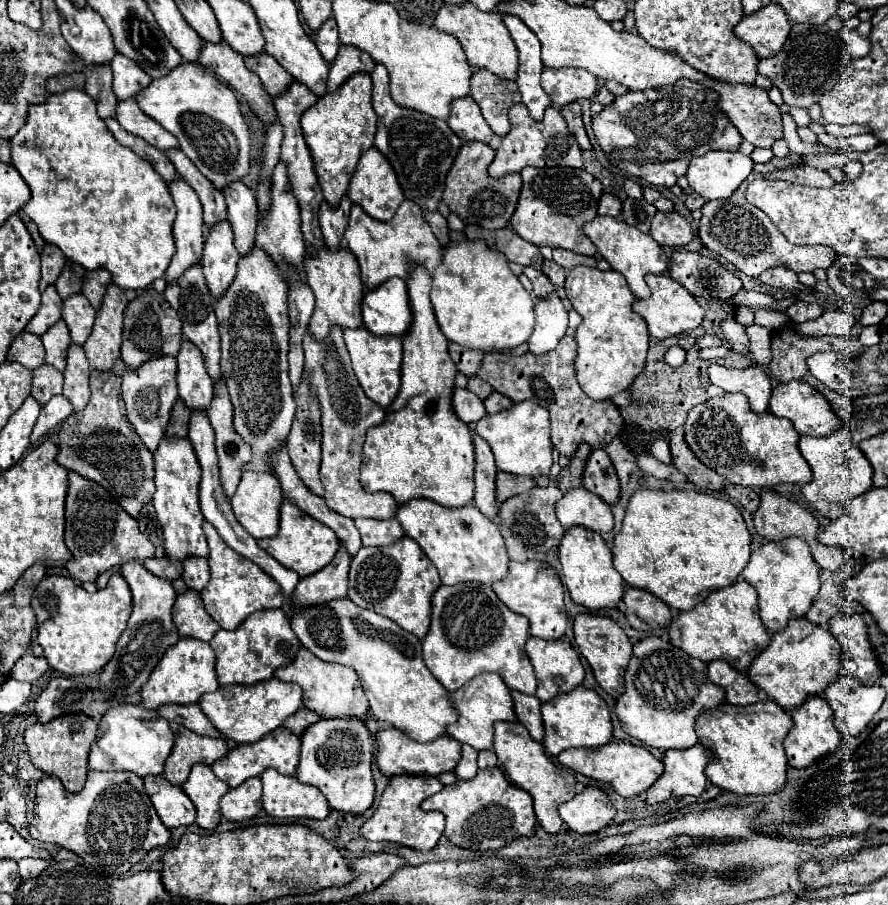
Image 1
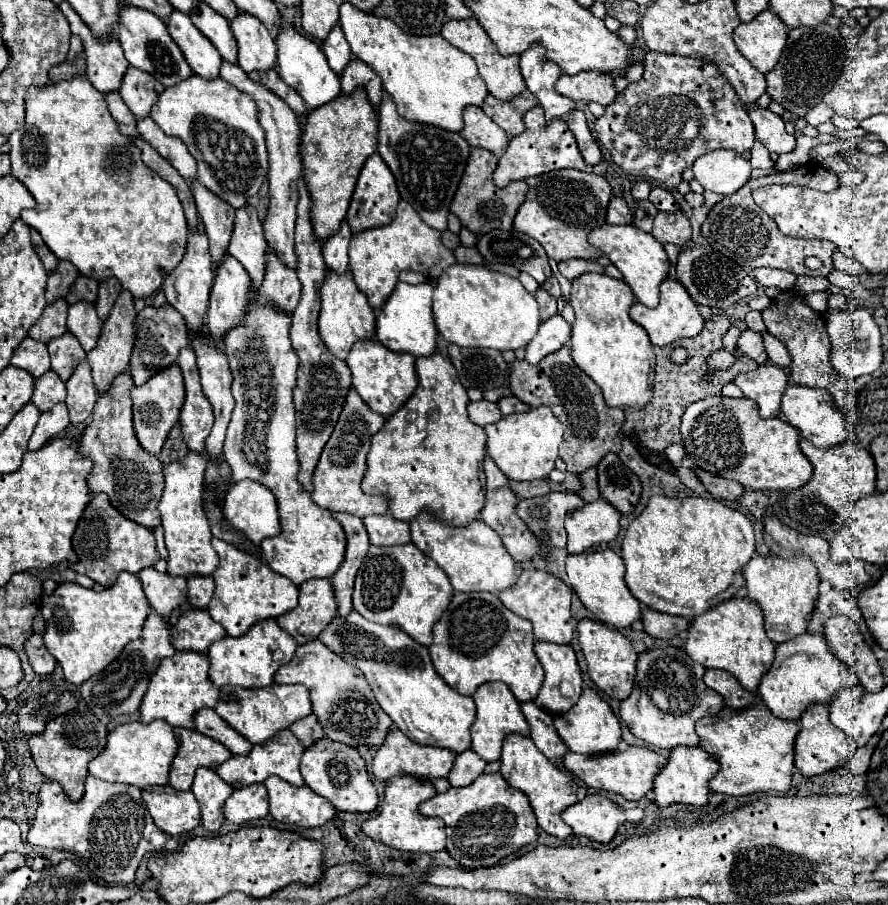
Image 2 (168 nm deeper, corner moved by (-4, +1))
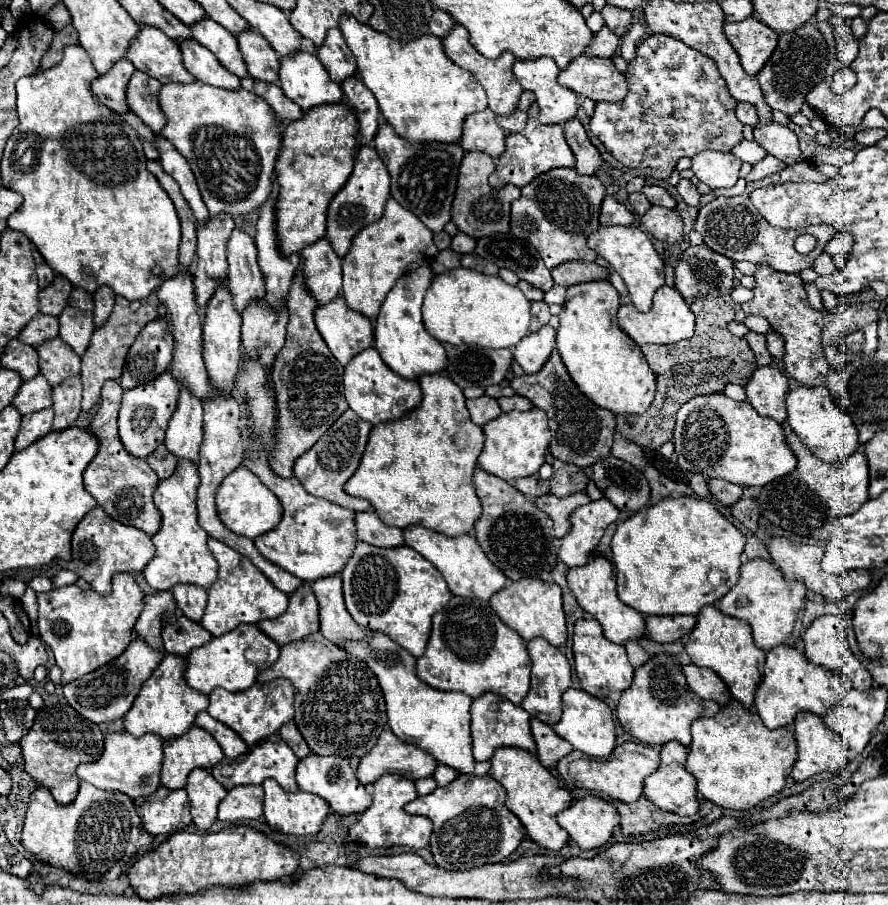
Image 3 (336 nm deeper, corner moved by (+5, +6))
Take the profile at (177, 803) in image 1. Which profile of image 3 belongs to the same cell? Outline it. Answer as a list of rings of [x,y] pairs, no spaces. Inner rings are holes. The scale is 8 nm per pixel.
[[[160,787],[154,797],[148,797],[138,807],[138,815],[150,835],[170,835],[192,823],[190,801],[184,789],[170,791]]]

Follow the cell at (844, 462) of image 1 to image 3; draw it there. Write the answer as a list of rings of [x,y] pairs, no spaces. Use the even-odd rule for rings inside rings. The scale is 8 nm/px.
[[[796,433],[786,435],[786,443],[796,455],[798,465],[792,473],[760,489],[760,495],[756,497],[760,513],[774,527],[790,531],[794,535],[810,537],[814,541],[830,541],[834,533],[834,521],[856,513],[868,501],[868,461],[864,453],[854,453],[846,461],[828,465],[814,457]]]

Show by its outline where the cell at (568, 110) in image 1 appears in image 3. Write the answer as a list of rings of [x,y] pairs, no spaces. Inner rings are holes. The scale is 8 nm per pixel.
[[[578,119],[566,121],[564,123],[564,135],[566,135],[566,141],[568,141],[574,157],[576,157],[574,169],[580,175],[596,175],[596,171],[602,165],[602,157],[600,157],[598,149],[590,143],[582,123]]]

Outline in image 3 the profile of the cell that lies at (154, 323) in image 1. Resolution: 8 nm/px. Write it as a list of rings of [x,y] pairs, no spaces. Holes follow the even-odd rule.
[[[166,319],[150,321],[128,351],[120,387],[124,391],[134,389],[138,385],[154,381],[158,375],[168,371],[172,363],[172,347],[174,339],[168,331]]]

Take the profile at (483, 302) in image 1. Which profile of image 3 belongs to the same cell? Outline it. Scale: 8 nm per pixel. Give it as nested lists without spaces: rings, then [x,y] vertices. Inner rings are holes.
[[[452,269],[438,275],[426,291],[422,305],[426,331],[440,343],[478,345],[486,349],[512,349],[530,327],[530,301],[524,293],[498,275],[484,275],[472,269]]]

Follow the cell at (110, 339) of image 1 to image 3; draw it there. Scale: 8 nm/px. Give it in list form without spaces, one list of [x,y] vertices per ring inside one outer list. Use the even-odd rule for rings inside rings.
[[[116,297],[114,311],[112,311],[110,319],[100,329],[94,331],[90,347],[82,355],[82,373],[80,373],[80,379],[84,383],[82,411],[90,411],[100,401],[100,389],[102,389],[104,381],[108,381],[108,379],[120,379],[122,367],[124,367],[124,361],[126,361],[126,353],[128,353],[130,345],[134,343],[134,339],[138,337],[138,333],[144,329],[144,325],[150,323],[150,321],[154,321],[156,317],[158,317],[158,307],[154,307],[154,305],[142,305],[138,309],[138,313],[134,313],[134,311],[130,311],[128,301],[124,297]]]

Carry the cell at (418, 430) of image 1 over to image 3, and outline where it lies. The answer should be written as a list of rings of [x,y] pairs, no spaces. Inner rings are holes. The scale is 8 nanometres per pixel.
[[[446,375],[420,377],[420,387],[424,393],[420,411],[414,409],[398,421],[372,427],[360,467],[348,479],[344,491],[352,497],[370,501],[370,505],[386,525],[400,529],[408,525],[422,525],[448,537],[458,537],[470,533],[480,517],[480,501],[474,491],[472,473],[476,469],[476,459],[484,447],[484,433],[482,427],[470,421],[462,389],[454,385],[454,381],[450,381]]]

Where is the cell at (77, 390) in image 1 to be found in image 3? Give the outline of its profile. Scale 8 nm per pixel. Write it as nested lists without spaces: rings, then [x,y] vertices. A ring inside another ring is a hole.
[[[70,377],[54,387],[52,391],[52,409],[54,409],[54,431],[64,431],[74,425],[80,415],[82,401],[82,381],[80,377]]]

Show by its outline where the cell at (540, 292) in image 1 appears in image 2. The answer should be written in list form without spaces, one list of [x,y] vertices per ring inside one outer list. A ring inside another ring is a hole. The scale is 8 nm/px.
[[[541,286],[535,292],[535,298],[539,302],[539,310],[541,310],[541,320],[551,318],[553,314],[557,314],[557,298],[553,298],[547,290],[543,290]]]

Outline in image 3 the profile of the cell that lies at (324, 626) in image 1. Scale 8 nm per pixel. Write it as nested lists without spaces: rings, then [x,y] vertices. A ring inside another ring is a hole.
[[[372,631],[366,641],[346,645],[344,649],[364,661],[376,673],[386,699],[388,725],[394,735],[400,737],[400,741],[428,751],[438,763],[454,767],[460,775],[474,773],[476,761],[472,757],[470,737],[470,697],[458,691],[442,693],[438,689],[430,689],[416,677],[416,659],[382,633]]]

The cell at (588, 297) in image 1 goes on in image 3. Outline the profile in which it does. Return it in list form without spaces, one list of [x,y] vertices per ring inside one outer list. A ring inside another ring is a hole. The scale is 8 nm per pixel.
[[[590,281],[590,283],[580,283],[580,285],[572,285],[566,291],[566,303],[562,305],[560,311],[560,327],[558,331],[554,331],[550,325],[544,325],[540,331],[536,333],[528,333],[514,349],[514,361],[524,369],[524,373],[532,375],[538,373],[538,369],[542,369],[542,363],[548,361],[550,353],[556,351],[560,353],[566,369],[570,371],[572,381],[578,385],[578,389],[582,391],[584,397],[588,397],[590,401],[594,401],[594,405],[600,405],[602,409],[608,409],[612,413],[624,413],[624,415],[640,415],[644,413],[656,393],[656,377],[652,375],[640,347],[618,327],[616,323],[616,311],[620,307],[620,295],[618,291],[612,287],[610,281]]]

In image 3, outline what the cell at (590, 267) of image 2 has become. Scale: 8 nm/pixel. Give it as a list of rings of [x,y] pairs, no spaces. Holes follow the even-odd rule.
[[[570,261],[570,263],[562,263],[558,267],[552,269],[552,277],[558,285],[562,287],[572,287],[578,283],[586,283],[586,281],[596,281],[596,279],[608,279],[610,273],[608,269],[596,265],[596,263],[582,263],[582,261]]]

